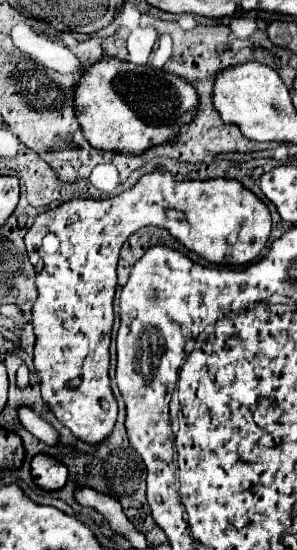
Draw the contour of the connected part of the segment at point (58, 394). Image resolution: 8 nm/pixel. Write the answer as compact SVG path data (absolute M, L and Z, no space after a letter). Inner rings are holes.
M151 172L151 174L145 174L135 186L131 186L129 190L123 190L111 198L105 198L105 200L93 200L93 198L73 198L69 202L63 202L61 206L57 206L55 210L47 210L43 214L39 214L33 222L33 226L29 228L29 232L25 234L25 246L27 246L27 252L29 252L29 258L31 258L31 264L37 266L37 300L31 308L31 314L33 314L33 330L35 330L35 336L37 336L37 342L35 342L35 370L41 378L41 394L43 394L43 400L45 404L53 410L53 414L57 416L57 420L61 424L65 424L77 438L89 442L89 444L97 444L101 442L105 436L111 434L113 426L115 426L115 418L117 418L117 400L113 396L113 390L111 390L111 382L109 382L109 342L111 342L111 333L113 329L113 296L115 296L115 288L117 288L117 274L115 274L115 268L117 268L117 258L119 258L119 250L123 246L123 242L133 234L137 232L139 228L143 226L161 226L161 228L167 228L171 232L173 238L177 238L181 244L185 244L191 252L199 254L201 258L209 260L209 262L217 262L217 264L229 264L229 266L237 266L237 264L247 264L247 262L253 262L259 258L261 250L265 248L267 240L269 240L269 232L271 232L271 216L269 216L269 210L267 206L251 192L247 190L245 186L241 186L237 180L229 180L229 178L209 178L209 180L199 180L199 226L195 222L195 200L193 200L193 194L187 192L187 188L193 188L193 180L175 180L171 172ZM49 234L49 244L43 244L45 236ZM51 236L57 236L59 238L59 246L57 250L53 252L53 242L51 242Z

